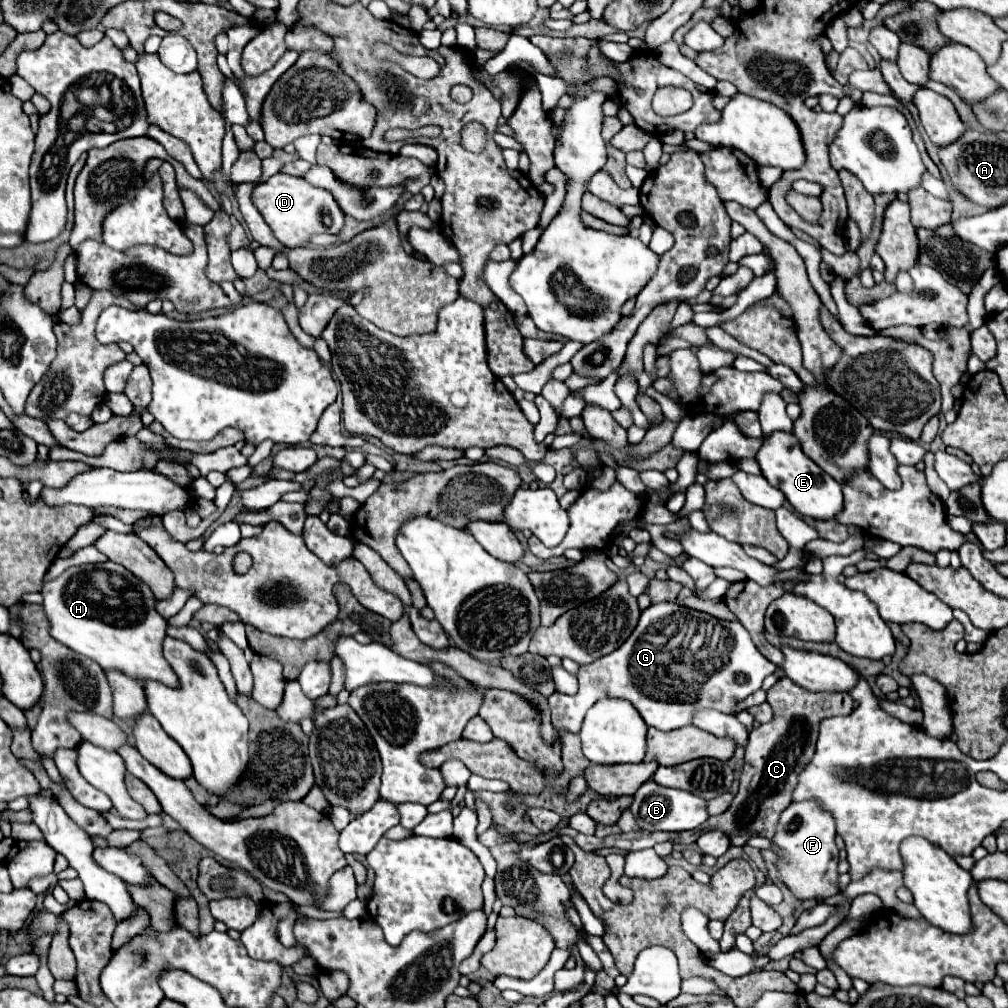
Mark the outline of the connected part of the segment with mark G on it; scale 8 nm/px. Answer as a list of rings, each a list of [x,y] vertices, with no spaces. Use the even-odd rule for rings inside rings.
[[[666,601],[666,603],[650,605],[646,611],[642,611],[638,627],[634,629],[634,633],[628,637],[628,641],[624,645],[620,645],[614,653],[610,653],[590,665],[580,665],[578,675],[576,675],[580,689],[576,695],[554,693],[548,697],[550,709],[552,709],[552,725],[556,729],[578,733],[586,711],[596,701],[606,699],[606,697],[630,701],[648,727],[656,727],[662,731],[672,731],[672,729],[690,725],[692,715],[702,707],[716,709],[722,713],[732,713],[740,701],[744,701],[748,695],[752,695],[754,691],[758,691],[762,687],[762,681],[776,671],[776,665],[770,663],[762,653],[758,653],[758,649],[754,647],[754,643],[750,639],[750,633],[738,621],[732,621],[732,623],[722,621],[722,627],[718,627],[718,625],[720,625],[718,619],[714,619],[712,615],[706,615],[706,613],[700,613],[700,611],[694,611],[694,609],[676,605],[676,603]],[[704,621],[706,621],[706,653],[708,655],[704,659],[704,669],[700,669],[698,657],[692,655],[686,645],[682,645],[682,639],[686,635],[688,625],[704,623]]]

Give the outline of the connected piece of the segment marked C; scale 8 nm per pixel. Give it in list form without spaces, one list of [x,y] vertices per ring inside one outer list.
[[[782,677],[774,687],[768,691],[768,703],[774,711],[770,723],[754,729],[750,733],[750,741],[746,745],[746,759],[740,777],[740,789],[734,797],[732,805],[726,813],[718,817],[710,817],[700,831],[724,831],[732,845],[746,845],[746,841],[754,835],[772,837],[778,825],[780,813],[790,805],[792,791],[796,787],[800,771],[810,763],[818,739],[818,725],[822,719],[834,715],[850,715],[854,709],[854,701],[850,693],[828,693],[828,691],[808,691]]]

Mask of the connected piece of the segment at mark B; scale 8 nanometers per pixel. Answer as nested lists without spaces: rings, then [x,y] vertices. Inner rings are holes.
[[[656,781],[644,783],[632,797],[630,811],[644,831],[688,831],[698,829],[710,815],[706,811],[706,801],[698,795],[680,791],[680,789],[668,789],[656,785]]]

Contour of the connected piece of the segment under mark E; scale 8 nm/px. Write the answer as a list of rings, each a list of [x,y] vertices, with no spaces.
[[[770,433],[770,437],[764,437],[760,451],[756,453],[756,461],[768,483],[780,489],[800,515],[814,519],[832,519],[842,511],[842,485],[802,453],[802,445],[794,433]]]

